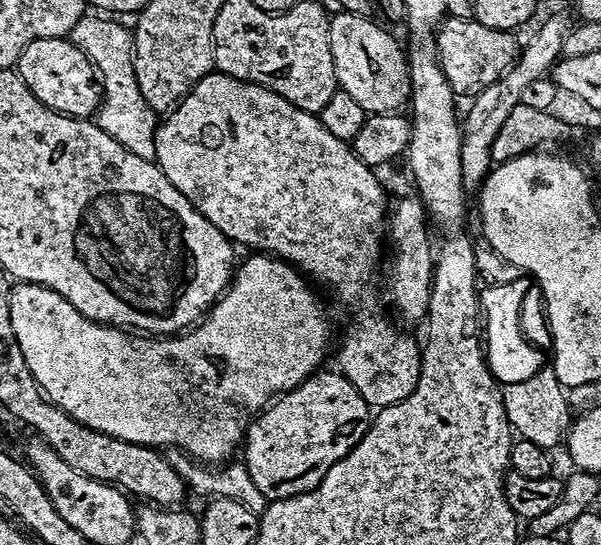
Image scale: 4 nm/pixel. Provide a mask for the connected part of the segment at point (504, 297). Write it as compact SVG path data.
M523 276L513 282L485 285L479 291L479 309L482 317L482 337L486 364L501 385L524 382L545 367L546 356L530 346L522 334L520 318L524 300L529 297L532 282Z

